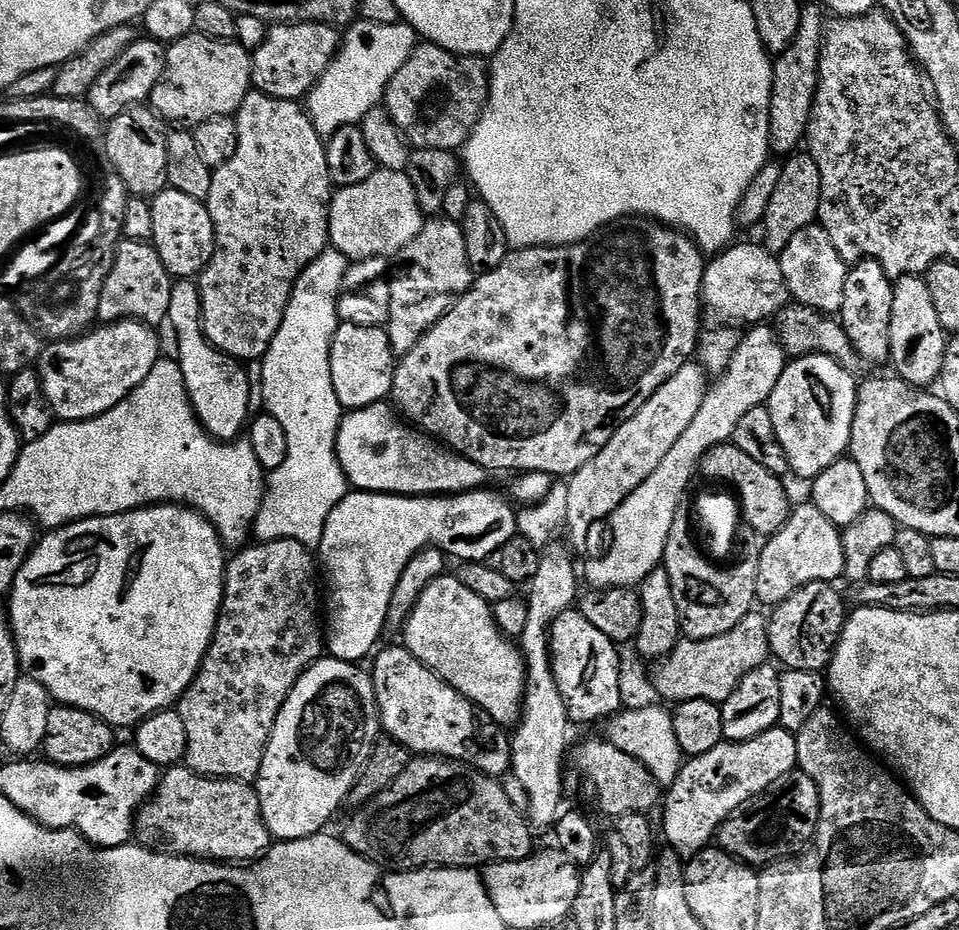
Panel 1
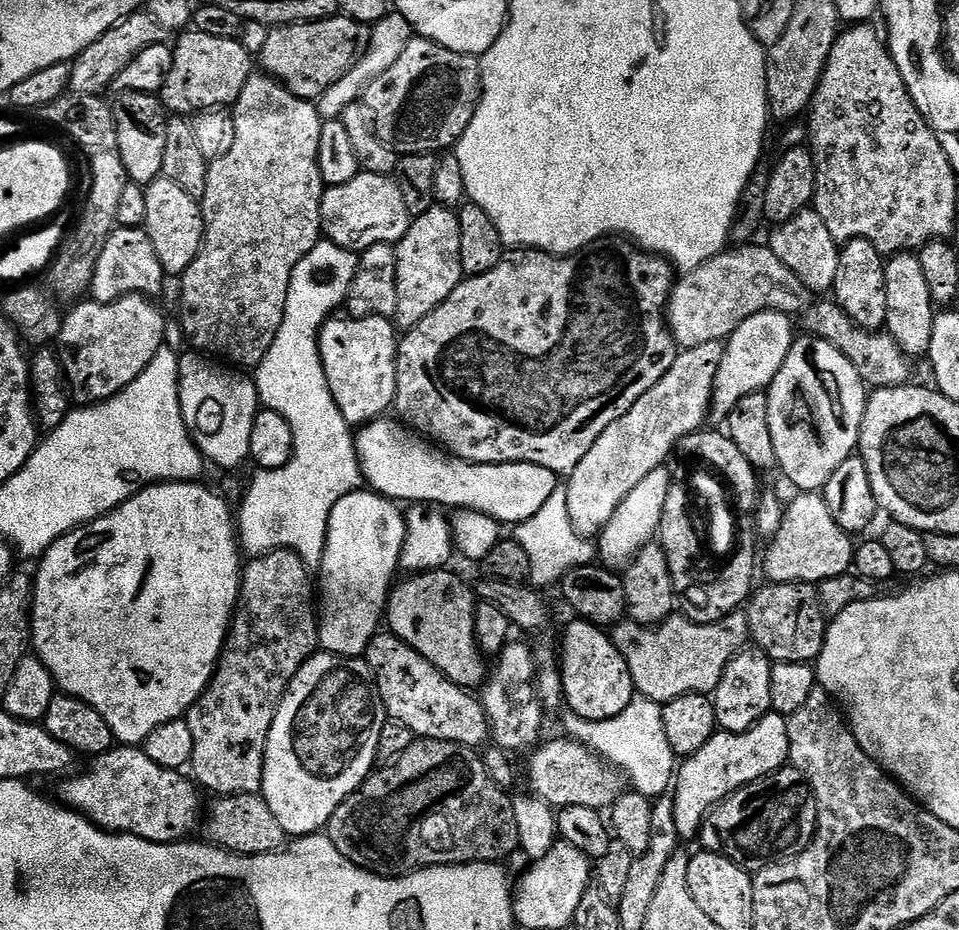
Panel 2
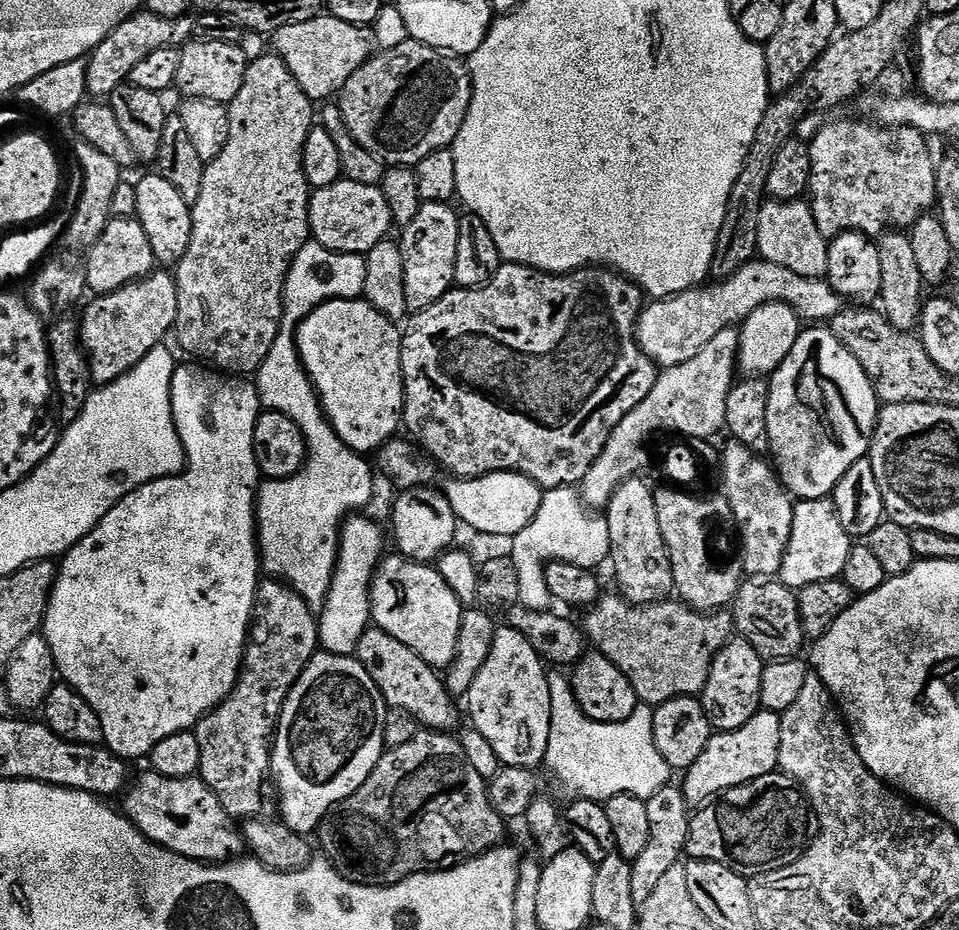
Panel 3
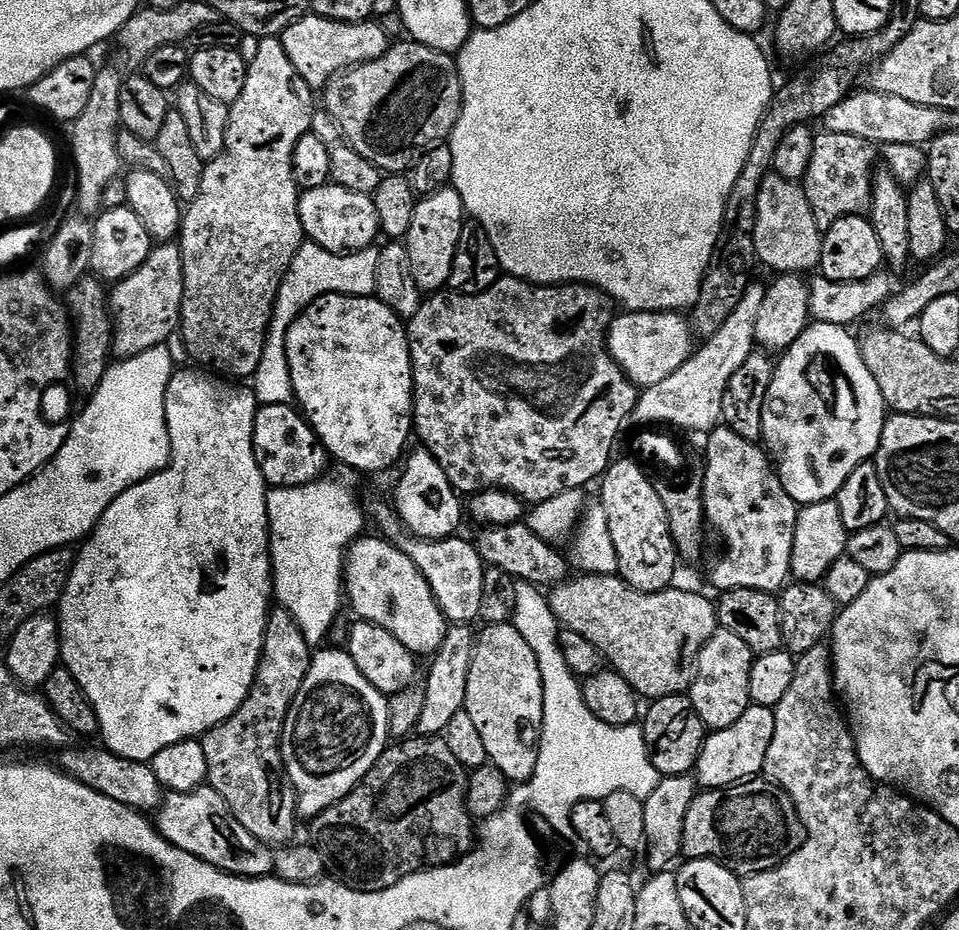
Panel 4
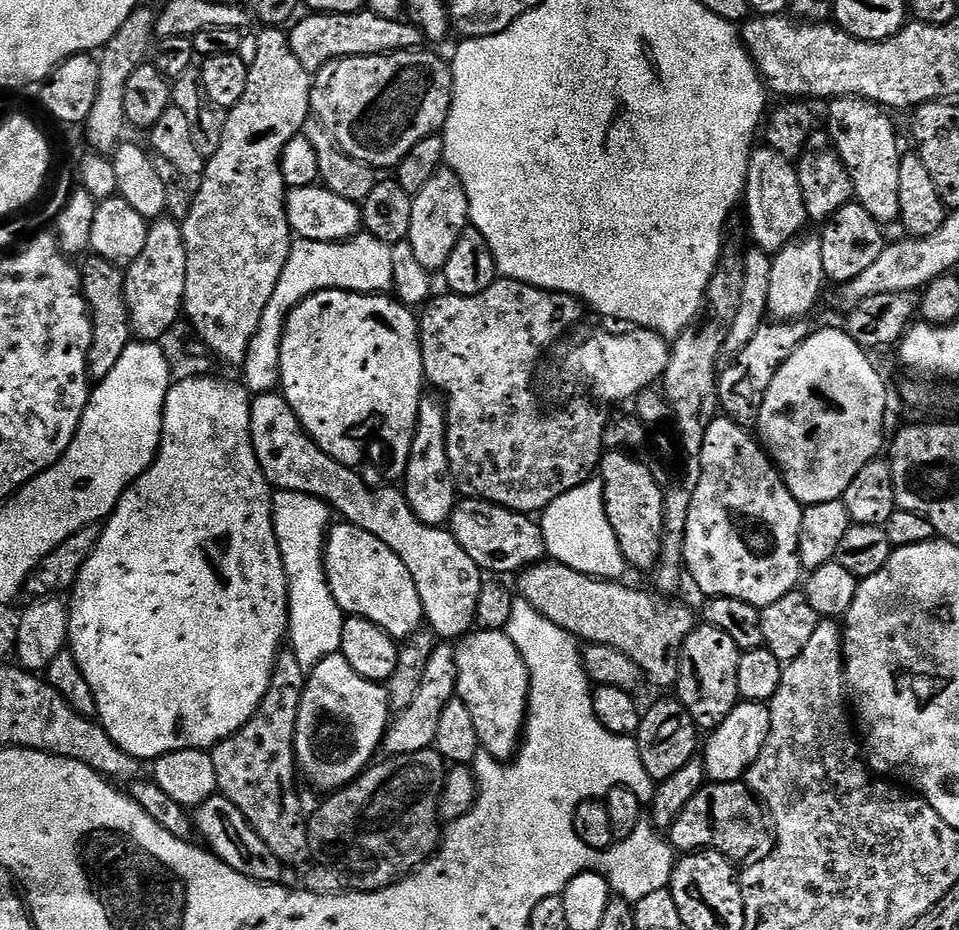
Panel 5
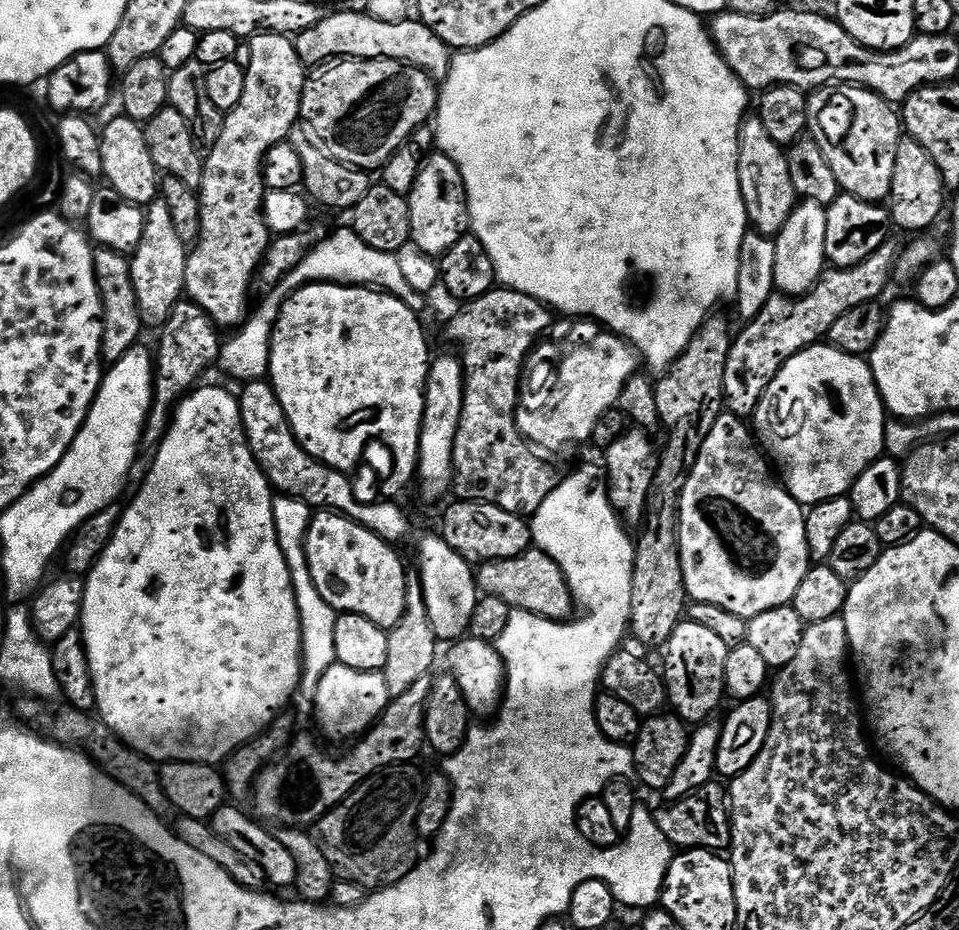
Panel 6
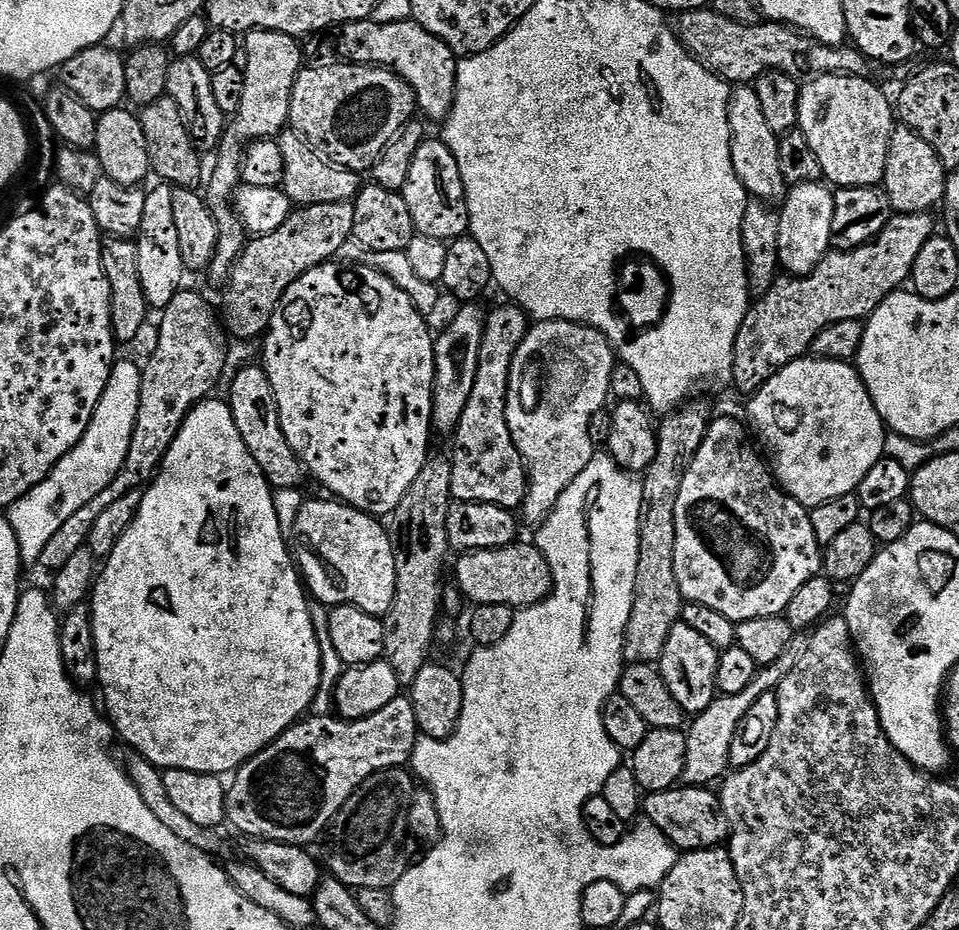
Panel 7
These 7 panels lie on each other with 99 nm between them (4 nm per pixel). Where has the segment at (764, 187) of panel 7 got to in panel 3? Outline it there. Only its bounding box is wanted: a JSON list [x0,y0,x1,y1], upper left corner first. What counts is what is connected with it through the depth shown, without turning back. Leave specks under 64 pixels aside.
[756,199,828,278]

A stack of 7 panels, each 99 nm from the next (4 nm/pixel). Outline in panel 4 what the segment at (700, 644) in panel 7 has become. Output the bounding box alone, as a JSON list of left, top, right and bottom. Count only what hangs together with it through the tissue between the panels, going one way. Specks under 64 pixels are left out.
[686,628,754,733]

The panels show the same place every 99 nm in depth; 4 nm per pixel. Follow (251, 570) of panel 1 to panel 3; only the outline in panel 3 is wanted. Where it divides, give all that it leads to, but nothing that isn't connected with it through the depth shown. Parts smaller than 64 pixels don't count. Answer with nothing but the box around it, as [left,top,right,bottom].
[194,578,321,821]

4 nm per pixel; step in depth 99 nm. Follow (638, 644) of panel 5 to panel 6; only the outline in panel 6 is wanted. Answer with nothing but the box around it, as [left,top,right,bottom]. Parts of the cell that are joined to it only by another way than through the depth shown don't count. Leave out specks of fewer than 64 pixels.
[476,546,574,621]

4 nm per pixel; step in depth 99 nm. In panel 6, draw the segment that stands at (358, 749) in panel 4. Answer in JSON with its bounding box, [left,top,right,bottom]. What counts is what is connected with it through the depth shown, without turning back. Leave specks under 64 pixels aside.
[314,662,389,738]

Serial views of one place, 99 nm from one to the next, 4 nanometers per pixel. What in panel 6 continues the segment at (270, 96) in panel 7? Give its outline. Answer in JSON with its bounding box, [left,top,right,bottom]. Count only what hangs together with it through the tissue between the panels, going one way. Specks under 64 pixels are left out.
[184,32,306,330]

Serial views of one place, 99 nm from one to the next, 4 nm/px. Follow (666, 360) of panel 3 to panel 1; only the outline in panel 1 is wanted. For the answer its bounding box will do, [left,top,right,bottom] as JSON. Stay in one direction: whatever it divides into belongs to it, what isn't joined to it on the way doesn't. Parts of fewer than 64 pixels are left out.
[702,243,790,326]

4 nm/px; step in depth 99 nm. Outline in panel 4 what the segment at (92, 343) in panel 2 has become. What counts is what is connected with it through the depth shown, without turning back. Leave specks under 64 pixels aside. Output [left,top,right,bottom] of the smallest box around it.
[110,242,184,360]

